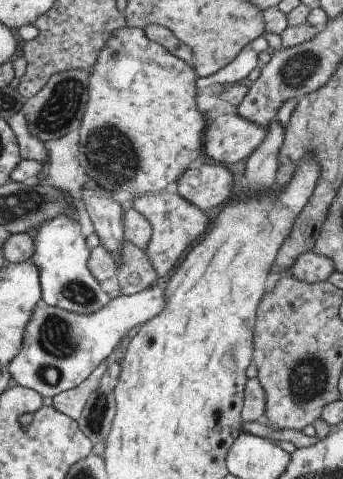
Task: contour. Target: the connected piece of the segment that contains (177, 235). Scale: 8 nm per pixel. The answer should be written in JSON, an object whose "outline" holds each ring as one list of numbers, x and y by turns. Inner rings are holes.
{"outline":[[172,188,158,195,142,195,132,201,131,207,139,211,151,225,151,234,143,252,157,277,168,275,170,269,178,265,184,251,208,229,204,212,182,199]]}

